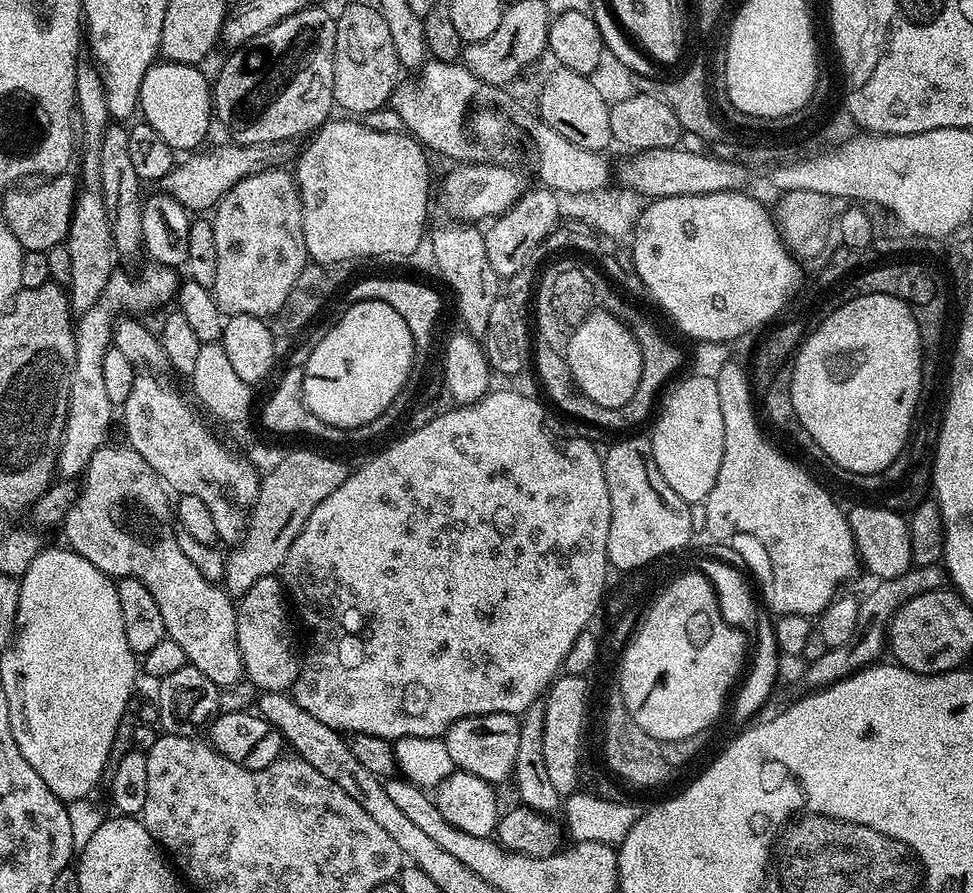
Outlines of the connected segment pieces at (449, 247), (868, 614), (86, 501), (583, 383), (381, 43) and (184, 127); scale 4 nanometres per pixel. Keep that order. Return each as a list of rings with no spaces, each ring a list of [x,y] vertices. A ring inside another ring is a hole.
[[[457,220],[447,221],[440,228],[431,229],[432,256],[436,259],[439,272],[445,282],[454,290],[458,302],[458,310],[466,326],[467,335],[483,339],[490,320],[490,313],[502,292],[501,277],[498,276],[487,257],[483,231],[473,223]]]
[[[939,563],[913,567],[906,574],[898,578],[881,580],[868,592],[868,597],[860,600],[858,610],[858,626],[854,630],[854,640],[846,646],[829,648],[822,658],[811,661],[804,672],[804,680],[812,690],[828,687],[829,684],[837,684],[853,672],[859,672],[861,668],[868,668],[881,659],[886,652],[886,629],[891,624],[894,614],[910,598],[914,598],[923,592],[933,592],[936,588],[944,588],[946,584],[946,572]]]
[[[121,446],[100,448],[90,458],[88,467],[80,484],[80,497],[66,514],[62,525],[62,533],[67,547],[78,553],[86,562],[94,562],[98,570],[113,578],[134,578],[154,594],[154,602],[158,602],[158,610],[162,610],[164,630],[167,639],[178,642],[182,646],[182,654],[186,654],[188,664],[202,670],[212,683],[220,690],[226,690],[236,684],[244,676],[242,654],[238,650],[238,634],[236,633],[236,609],[233,597],[220,584],[212,584],[186,558],[182,546],[178,546],[177,525],[174,523],[174,504],[166,491],[166,485],[160,476],[133,448]]]
[[[607,310],[592,312],[566,340],[566,359],[574,382],[598,406],[621,408],[634,398],[642,378],[642,350],[631,327]]]
[[[348,4],[336,16],[332,98],[335,107],[345,108],[348,114],[363,114],[385,107],[402,76],[402,67],[386,19],[379,7],[371,6]]]
[[[157,62],[148,67],[140,87],[138,112],[143,123],[154,126],[154,130],[158,130],[158,134],[162,134],[172,148],[184,154],[199,149],[203,145],[200,143],[208,136],[208,127],[214,124],[210,80],[200,71],[194,64]]]

